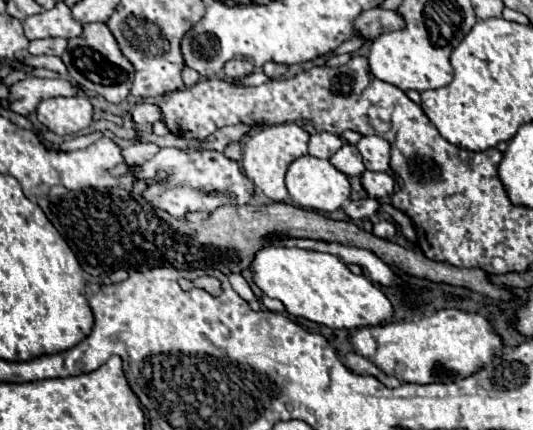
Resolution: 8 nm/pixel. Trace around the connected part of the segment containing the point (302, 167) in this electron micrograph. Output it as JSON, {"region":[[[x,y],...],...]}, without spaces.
{"region":[[[309,154],[297,158],[289,166],[285,184],[287,184],[287,190],[297,206],[309,208],[309,210],[319,210],[319,212],[335,212],[335,210],[343,208],[343,204],[351,196],[349,178],[343,172],[339,172],[329,160],[321,160],[321,158],[309,156]]]}

